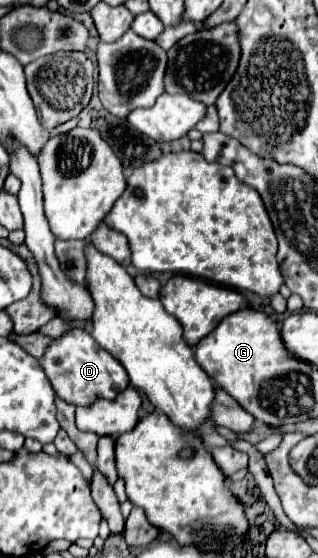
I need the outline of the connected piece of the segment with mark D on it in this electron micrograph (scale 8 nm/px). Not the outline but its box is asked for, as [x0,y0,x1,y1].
[40,329,128,407]

